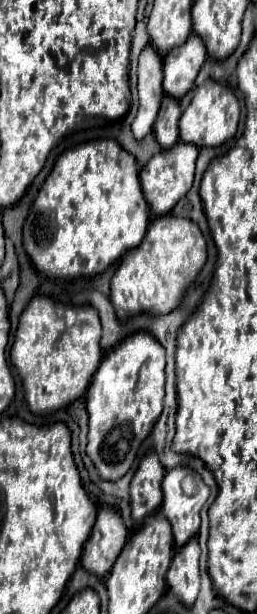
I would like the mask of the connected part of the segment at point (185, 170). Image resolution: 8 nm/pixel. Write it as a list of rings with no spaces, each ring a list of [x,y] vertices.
[[[177,142],[173,148],[155,154],[149,164],[141,170],[143,194],[147,196],[147,204],[155,216],[165,216],[173,210],[173,206],[189,192],[195,174],[195,160],[199,156],[199,148],[187,142]]]

